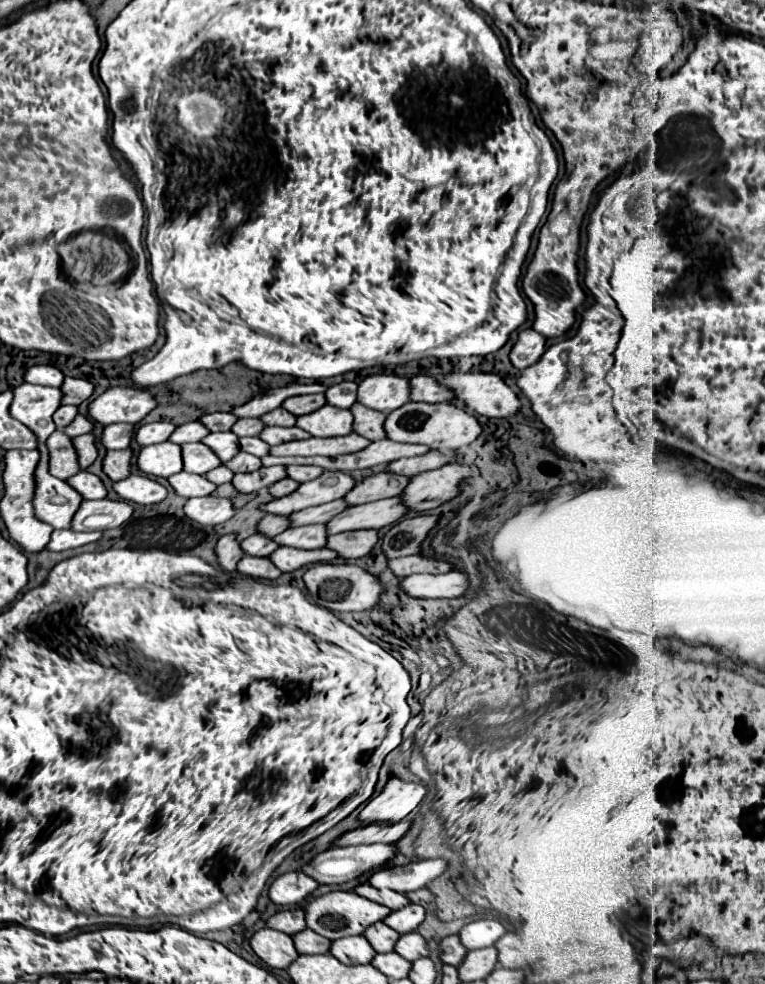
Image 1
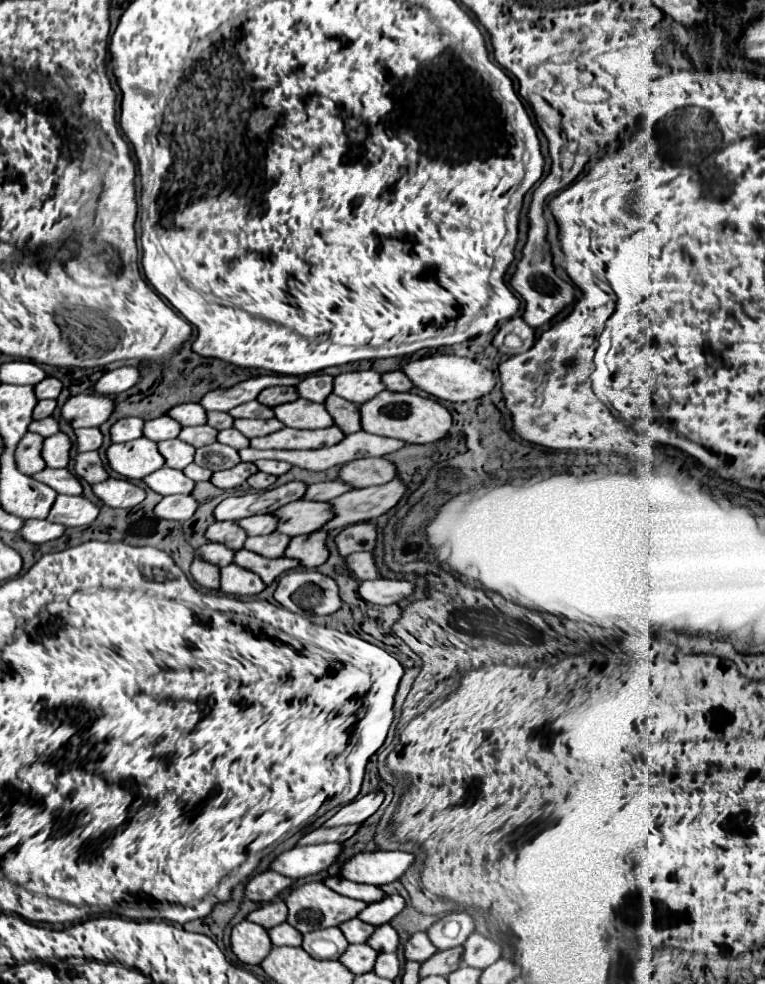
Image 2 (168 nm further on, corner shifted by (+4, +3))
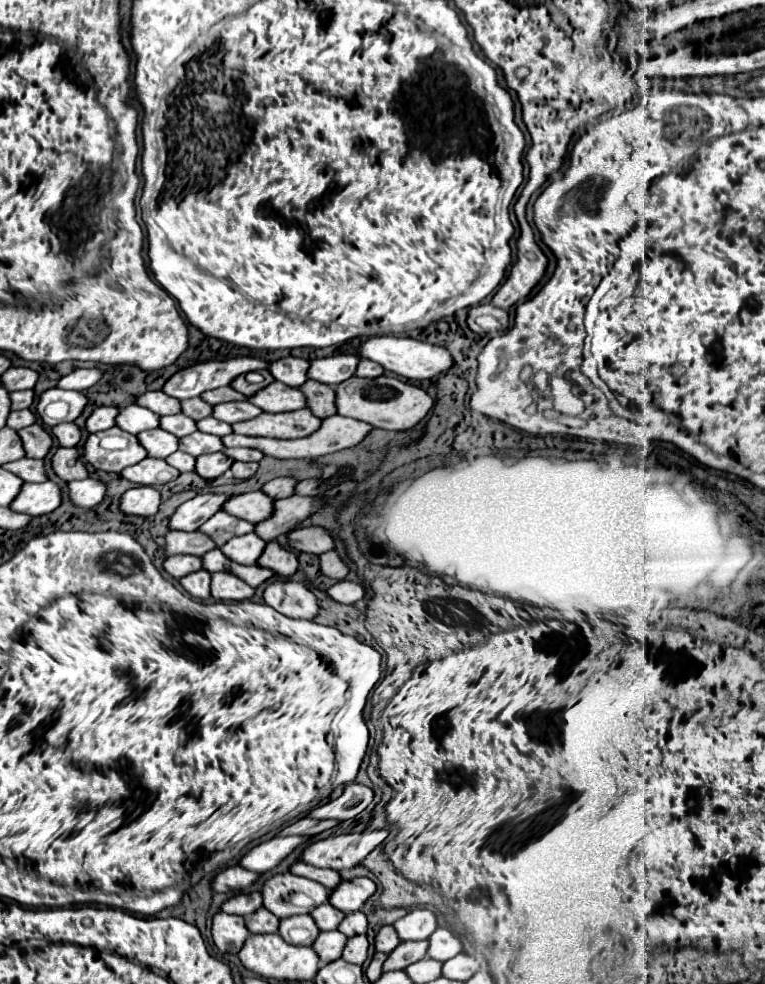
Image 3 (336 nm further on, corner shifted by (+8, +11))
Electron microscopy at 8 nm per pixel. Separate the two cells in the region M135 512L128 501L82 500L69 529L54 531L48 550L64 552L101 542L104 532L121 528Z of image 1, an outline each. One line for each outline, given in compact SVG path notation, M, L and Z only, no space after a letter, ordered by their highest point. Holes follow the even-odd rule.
M111 499L82 500L79 510L72 518L71 530L78 532L99 531L121 528L135 512L135 505L128 501Z
M69 529L54 531L51 541L48 544L48 550L54 552L64 552L67 550L83 548L89 544L101 542L104 532L78 532Z

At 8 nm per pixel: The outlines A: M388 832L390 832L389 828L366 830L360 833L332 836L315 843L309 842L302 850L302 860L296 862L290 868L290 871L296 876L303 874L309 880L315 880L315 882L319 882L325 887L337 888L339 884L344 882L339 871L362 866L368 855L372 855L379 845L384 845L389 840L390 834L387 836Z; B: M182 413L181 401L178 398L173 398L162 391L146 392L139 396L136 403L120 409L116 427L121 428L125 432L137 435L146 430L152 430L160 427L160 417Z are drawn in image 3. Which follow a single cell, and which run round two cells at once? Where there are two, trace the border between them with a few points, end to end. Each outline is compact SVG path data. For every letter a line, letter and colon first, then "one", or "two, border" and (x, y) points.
A: two, border (301, 861), (320, 867), (338, 871)
B: two, border (136, 403), (151, 409), (159, 417)

